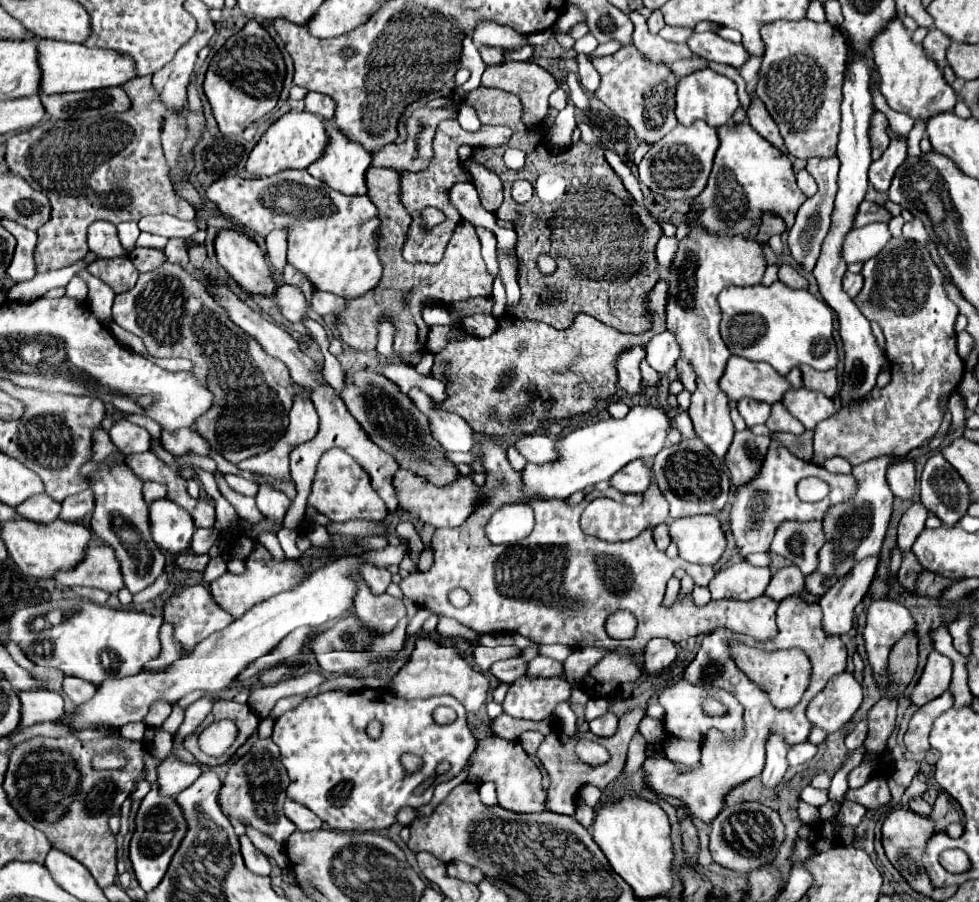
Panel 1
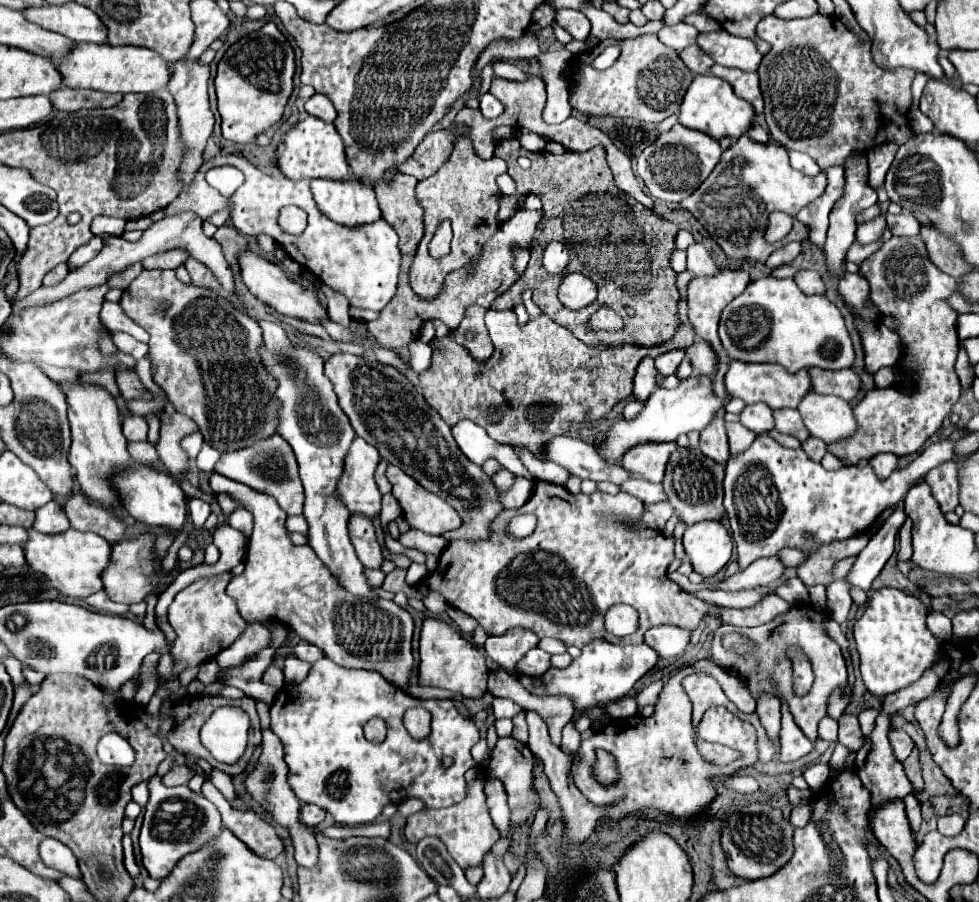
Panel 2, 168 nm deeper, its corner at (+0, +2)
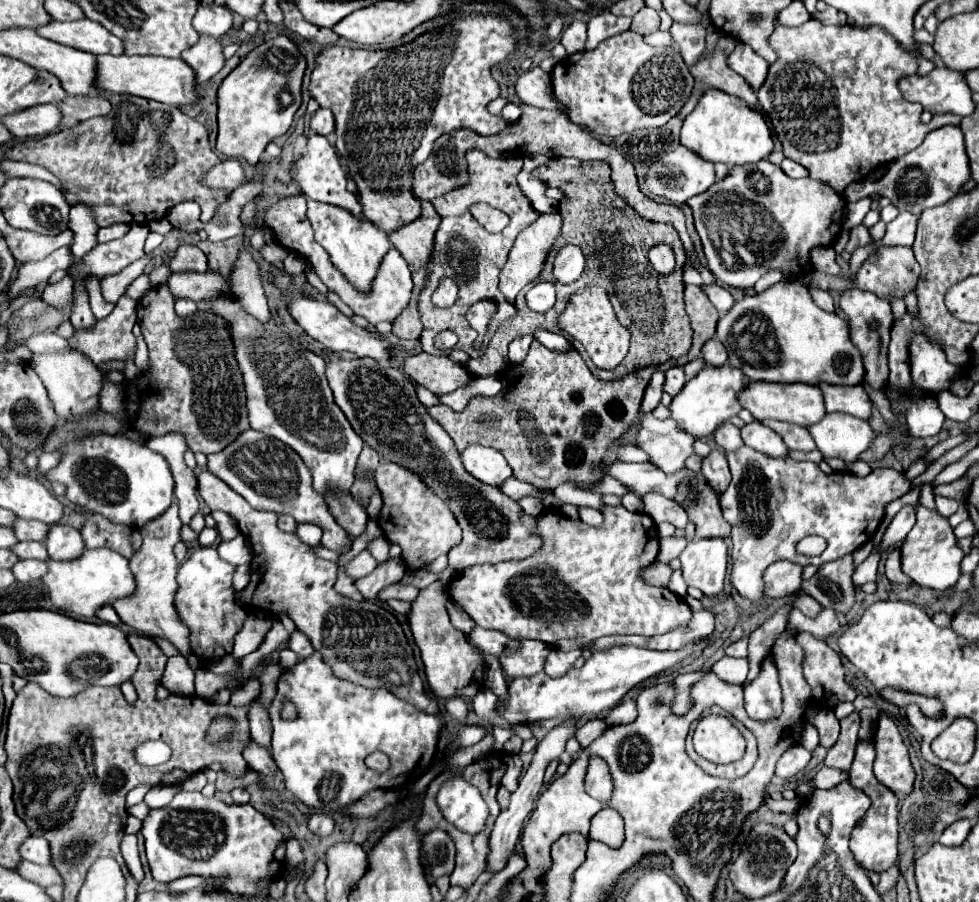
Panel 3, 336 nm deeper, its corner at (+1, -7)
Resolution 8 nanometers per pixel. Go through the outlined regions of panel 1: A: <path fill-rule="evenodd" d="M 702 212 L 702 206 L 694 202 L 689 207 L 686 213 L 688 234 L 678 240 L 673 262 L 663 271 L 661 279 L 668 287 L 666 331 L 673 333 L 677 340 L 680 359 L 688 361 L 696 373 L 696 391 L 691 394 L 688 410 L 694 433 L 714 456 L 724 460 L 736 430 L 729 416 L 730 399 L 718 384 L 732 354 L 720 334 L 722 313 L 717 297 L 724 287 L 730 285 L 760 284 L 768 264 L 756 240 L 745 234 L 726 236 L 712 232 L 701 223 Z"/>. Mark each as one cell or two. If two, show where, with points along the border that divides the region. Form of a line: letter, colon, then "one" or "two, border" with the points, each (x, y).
A: one

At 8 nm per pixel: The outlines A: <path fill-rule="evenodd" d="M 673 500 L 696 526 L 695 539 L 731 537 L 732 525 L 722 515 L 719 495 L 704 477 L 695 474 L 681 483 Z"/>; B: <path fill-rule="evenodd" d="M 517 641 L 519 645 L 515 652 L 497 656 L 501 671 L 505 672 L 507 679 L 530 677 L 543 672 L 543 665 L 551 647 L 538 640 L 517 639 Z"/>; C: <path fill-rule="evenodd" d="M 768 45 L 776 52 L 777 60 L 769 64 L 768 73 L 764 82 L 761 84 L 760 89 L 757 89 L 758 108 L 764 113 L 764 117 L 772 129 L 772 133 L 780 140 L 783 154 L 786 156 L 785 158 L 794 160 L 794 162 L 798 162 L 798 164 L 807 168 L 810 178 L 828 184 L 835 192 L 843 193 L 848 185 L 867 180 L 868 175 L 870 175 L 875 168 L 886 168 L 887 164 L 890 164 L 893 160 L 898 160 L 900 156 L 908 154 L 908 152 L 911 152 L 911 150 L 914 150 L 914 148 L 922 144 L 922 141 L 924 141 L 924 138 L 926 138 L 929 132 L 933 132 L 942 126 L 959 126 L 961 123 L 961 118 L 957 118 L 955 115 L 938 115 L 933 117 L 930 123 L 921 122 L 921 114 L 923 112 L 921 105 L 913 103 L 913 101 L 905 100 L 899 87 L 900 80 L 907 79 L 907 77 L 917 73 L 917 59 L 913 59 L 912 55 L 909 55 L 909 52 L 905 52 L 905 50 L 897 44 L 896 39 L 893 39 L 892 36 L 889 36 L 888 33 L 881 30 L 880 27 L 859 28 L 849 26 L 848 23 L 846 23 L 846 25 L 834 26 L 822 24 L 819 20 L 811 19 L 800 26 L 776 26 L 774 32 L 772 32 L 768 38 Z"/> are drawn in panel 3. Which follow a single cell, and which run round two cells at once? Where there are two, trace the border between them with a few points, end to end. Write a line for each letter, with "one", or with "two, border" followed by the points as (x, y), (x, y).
A: one
B: one
C: one

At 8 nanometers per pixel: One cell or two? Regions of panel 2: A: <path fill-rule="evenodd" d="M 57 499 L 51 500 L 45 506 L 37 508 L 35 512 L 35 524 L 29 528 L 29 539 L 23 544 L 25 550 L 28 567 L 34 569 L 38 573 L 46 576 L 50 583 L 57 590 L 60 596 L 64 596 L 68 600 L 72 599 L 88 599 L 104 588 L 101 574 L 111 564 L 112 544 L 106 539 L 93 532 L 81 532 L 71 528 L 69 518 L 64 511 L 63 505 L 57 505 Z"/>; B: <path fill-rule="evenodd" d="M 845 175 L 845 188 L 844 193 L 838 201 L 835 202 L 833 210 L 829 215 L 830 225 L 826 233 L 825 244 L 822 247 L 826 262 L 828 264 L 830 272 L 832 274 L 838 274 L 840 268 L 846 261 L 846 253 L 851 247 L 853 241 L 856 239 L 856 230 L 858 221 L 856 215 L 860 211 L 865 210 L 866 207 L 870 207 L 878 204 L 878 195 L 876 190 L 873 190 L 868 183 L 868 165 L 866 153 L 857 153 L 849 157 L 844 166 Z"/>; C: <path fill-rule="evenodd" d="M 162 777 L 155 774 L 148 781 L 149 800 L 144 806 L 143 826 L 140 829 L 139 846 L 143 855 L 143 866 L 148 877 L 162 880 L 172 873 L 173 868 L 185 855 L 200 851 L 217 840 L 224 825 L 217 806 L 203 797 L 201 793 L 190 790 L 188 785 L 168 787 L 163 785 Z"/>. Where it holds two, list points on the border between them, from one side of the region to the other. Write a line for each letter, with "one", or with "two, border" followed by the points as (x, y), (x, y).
A: two, border (32, 528), (44, 534), (59, 534), (71, 528)
B: one
C: one

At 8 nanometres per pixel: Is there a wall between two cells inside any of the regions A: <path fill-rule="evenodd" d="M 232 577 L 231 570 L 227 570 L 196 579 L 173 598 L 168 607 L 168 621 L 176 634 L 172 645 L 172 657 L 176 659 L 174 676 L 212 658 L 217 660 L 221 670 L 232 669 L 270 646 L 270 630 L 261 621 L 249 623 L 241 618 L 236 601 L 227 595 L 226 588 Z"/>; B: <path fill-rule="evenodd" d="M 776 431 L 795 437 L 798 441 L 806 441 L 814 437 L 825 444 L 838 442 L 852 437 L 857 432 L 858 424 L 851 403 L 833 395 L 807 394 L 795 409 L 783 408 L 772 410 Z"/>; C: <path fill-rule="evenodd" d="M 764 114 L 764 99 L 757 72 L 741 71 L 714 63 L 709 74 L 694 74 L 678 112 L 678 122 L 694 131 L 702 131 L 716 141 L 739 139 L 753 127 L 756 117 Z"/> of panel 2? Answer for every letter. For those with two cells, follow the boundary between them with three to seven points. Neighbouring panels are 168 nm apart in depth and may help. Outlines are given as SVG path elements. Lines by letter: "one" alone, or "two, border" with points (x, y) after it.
A: two, border (247, 622), (240, 635), (213, 657)
B: two, border (797, 408), (802, 422), (810, 436)
C: two, border (709, 74), (722, 78), (740, 98), (743, 98), (752, 106), (756, 116)

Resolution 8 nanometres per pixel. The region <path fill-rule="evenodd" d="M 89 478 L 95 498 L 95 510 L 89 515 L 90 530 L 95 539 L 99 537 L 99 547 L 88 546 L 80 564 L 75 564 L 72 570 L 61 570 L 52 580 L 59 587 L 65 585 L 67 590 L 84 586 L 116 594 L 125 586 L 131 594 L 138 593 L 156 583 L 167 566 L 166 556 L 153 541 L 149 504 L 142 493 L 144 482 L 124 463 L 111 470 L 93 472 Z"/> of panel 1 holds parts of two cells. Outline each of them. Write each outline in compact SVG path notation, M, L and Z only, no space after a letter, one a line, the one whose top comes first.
M124 463L111 470L93 472L89 478L95 498L95 510L89 515L90 530L95 539L99 537L99 543L108 545L115 552L125 588L131 594L138 593L156 583L160 575L166 573L167 566L166 556L153 541L149 504L142 493L144 482Z
M97 543L88 546L84 560L75 564L72 570L61 570L52 580L61 587L65 585L67 590L73 586L84 586L101 589L105 592L116 594L124 587L120 562L117 561L113 549L106 544Z

